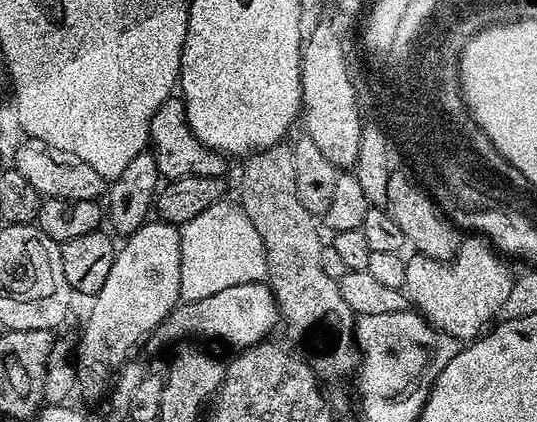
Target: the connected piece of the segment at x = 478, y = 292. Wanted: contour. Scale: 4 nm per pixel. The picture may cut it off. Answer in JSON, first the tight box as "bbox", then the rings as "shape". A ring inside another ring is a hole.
{"bbox":[402,234,513,342],"shape":[[[471,234],[460,239],[457,254],[450,260],[434,260],[418,254],[412,257],[405,266],[402,287],[410,307],[434,328],[461,342],[471,342],[484,335],[486,324],[498,317],[513,279],[513,272],[507,269],[508,261],[497,255],[491,241]]]}

